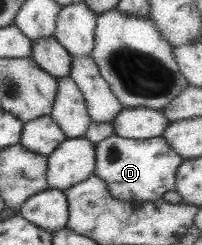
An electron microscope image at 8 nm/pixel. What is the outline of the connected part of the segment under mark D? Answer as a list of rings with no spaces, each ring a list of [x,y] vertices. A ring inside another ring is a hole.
[[[113,134],[97,142],[94,152],[93,174],[106,183],[109,195],[136,203],[156,200],[164,193],[174,191],[176,171],[184,160],[162,137],[132,140]]]

